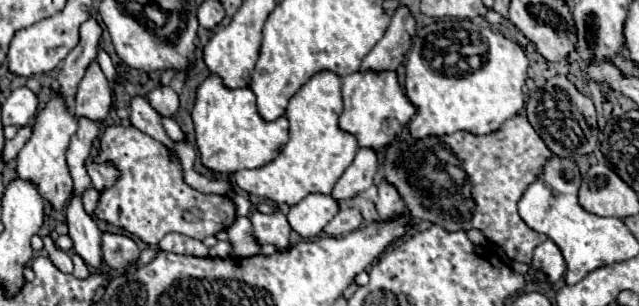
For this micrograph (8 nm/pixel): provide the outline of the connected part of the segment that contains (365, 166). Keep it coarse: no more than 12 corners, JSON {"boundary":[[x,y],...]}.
{"boundary":[[358,149],[332,197],[350,201],[374,185],[376,153]]}

